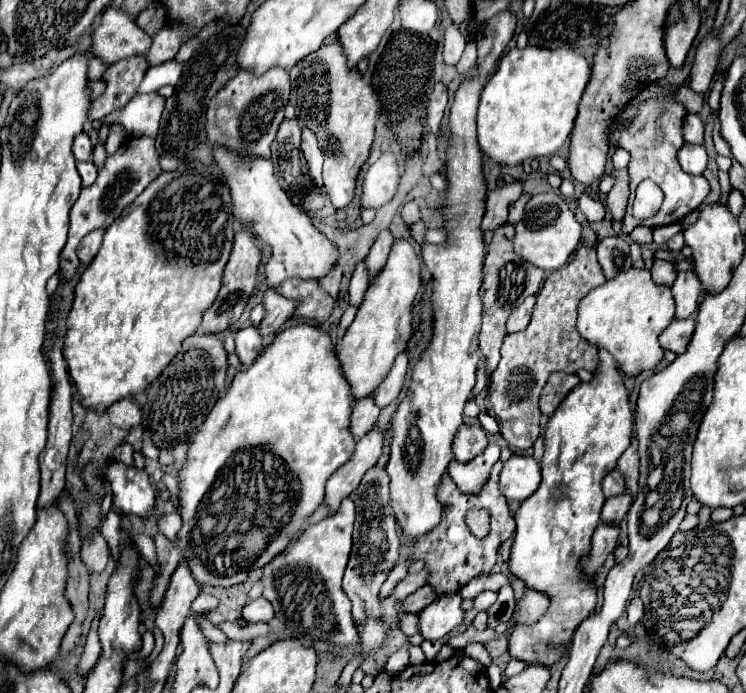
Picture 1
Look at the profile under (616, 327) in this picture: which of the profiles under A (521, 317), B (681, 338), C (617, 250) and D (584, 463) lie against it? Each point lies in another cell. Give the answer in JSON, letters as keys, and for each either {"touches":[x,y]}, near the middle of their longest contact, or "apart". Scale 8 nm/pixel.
{"A":"apart","B":{"touches":[661,332]},"C":{"touches":[619,272]},"D":{"touches":[615,360]}}

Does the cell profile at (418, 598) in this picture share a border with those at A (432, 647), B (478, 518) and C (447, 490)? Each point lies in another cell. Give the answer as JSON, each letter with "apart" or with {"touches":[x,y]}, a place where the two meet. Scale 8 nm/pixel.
{"A":"apart","B":"apart","C":{"touches":[433,588]}}

